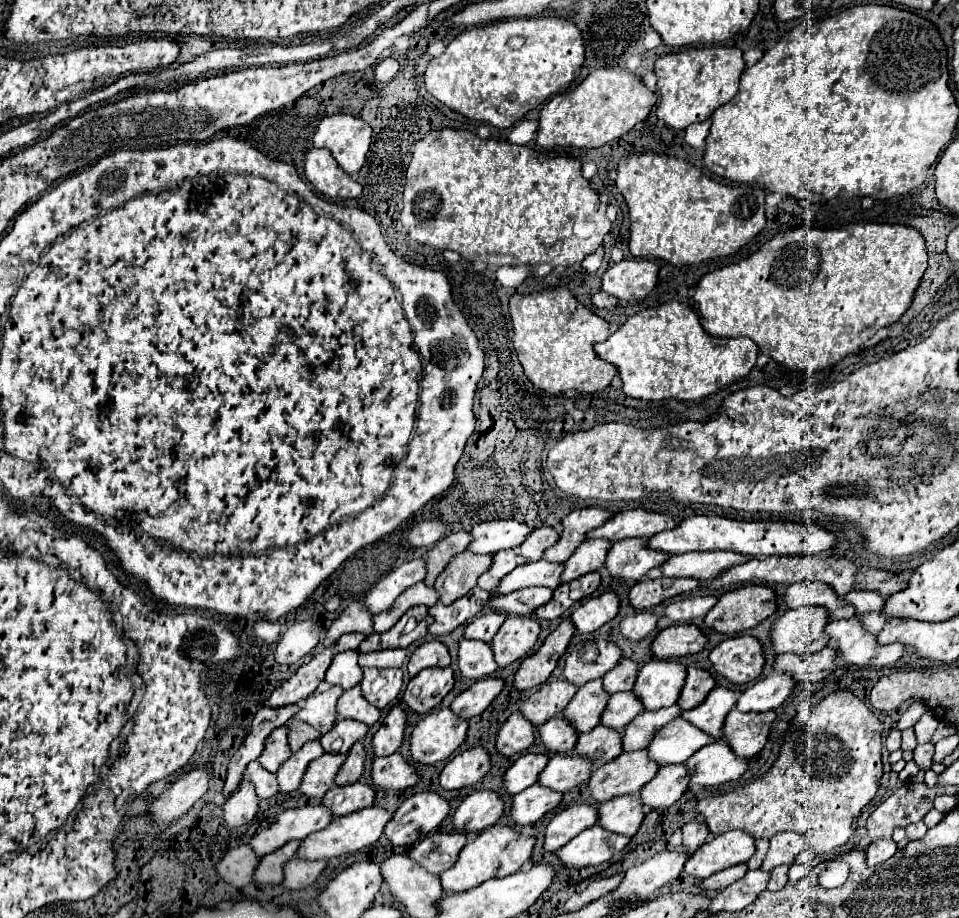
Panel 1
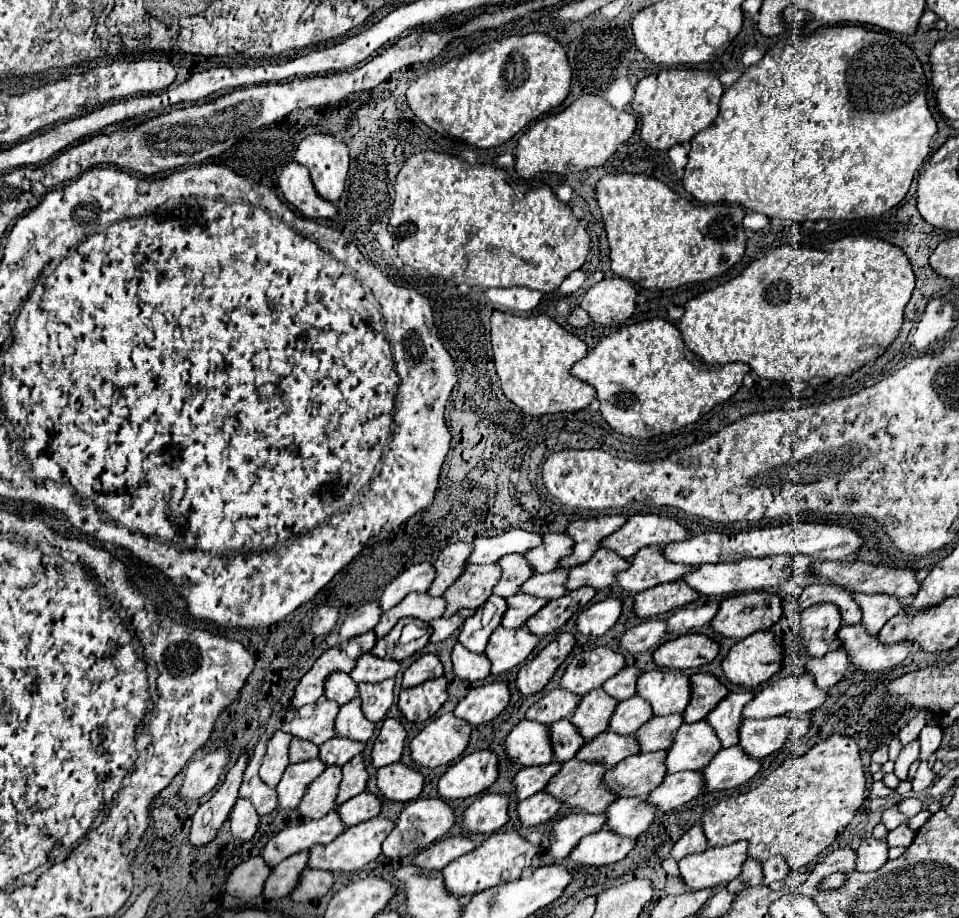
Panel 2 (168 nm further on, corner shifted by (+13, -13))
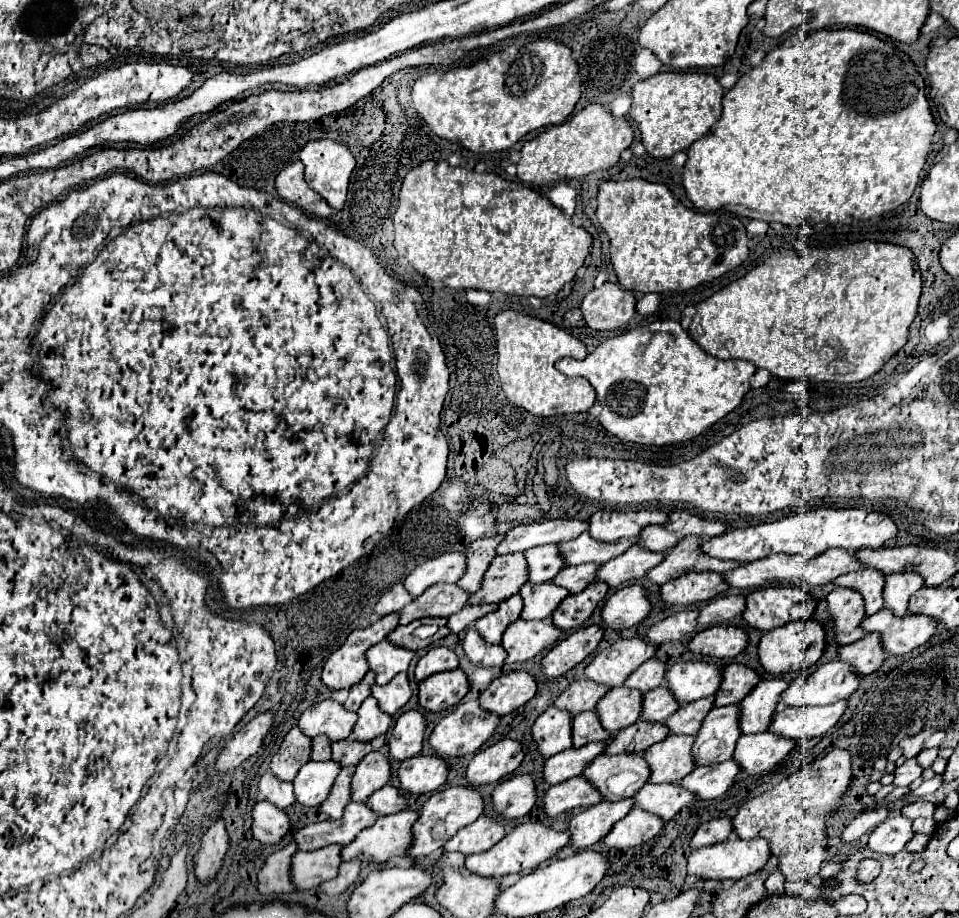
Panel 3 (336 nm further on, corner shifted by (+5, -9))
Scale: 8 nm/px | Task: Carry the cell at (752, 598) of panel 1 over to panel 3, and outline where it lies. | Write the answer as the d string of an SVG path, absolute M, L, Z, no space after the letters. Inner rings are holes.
M795 585L769 587L745 597L743 621L759 631L771 631L783 623L809 619L815 611L815 599Z

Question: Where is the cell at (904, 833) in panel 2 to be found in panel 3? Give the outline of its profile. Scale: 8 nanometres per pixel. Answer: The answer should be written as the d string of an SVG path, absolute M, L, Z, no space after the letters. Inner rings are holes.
M915 819L915 821L913 821L913 831L915 831L915 833L931 835L931 833L933 833L933 827L935 827L935 821L933 821L933 819Z

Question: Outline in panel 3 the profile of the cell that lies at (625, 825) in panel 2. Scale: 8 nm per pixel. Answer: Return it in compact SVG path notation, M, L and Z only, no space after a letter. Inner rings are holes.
M647 783L639 789L639 793L633 795L633 807L641 807L643 811L657 815L663 821L673 819L673 815L681 807L687 807L693 801L695 801L693 793L681 789L679 785L669 785L669 783L661 783L661 785Z

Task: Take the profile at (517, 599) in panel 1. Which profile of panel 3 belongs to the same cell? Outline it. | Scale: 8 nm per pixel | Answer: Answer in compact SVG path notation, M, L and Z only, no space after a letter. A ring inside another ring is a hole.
M525 583L521 587L519 595L523 599L521 619L529 621L529 619L549 617L557 609L557 605L569 595L569 591L563 587L557 587L553 583L541 583L541 585Z

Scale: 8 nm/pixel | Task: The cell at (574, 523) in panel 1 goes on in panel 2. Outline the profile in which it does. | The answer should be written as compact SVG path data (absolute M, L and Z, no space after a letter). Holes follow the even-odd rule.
M601 515L593 519L573 521L567 531L575 539L575 547L573 553L561 561L561 565L575 567L589 561L589 557L593 557L593 553L601 549L601 541L623 527L625 521L627 517L623 515Z

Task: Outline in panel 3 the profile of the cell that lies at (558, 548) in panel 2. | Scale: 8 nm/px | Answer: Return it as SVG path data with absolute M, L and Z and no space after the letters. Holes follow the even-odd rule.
M583 531L577 539L559 543L559 553L561 553L565 565L581 565L581 563L603 565L609 559L615 559L617 555L625 553L637 541L639 539L617 541L617 543L599 543L599 541L593 541L593 537L587 531Z

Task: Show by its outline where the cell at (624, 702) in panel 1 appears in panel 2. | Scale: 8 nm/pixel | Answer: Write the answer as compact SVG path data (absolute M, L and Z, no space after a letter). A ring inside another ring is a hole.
M633 695L625 701L619 701L611 717L609 731L615 731L619 735L631 735L641 725L645 725L651 717L653 717L653 709L649 709L649 701L645 701L639 695Z

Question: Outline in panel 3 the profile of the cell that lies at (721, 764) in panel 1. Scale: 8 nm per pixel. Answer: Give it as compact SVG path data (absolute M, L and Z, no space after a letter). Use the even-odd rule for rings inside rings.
M773 733L741 735L733 753L733 761L741 767L741 773L757 775L777 765L793 749L793 745L795 741L781 739Z

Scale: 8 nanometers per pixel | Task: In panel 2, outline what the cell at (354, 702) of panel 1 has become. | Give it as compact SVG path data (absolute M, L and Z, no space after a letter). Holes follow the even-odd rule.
M359 697L341 707L337 721L335 721L335 733L339 737L353 739L353 741L369 741L371 739L371 735L375 733L375 723L363 715Z

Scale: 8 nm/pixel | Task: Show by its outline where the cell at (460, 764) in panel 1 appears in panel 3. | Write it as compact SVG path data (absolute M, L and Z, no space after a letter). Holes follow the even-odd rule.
M501 739L495 745L479 751L465 773L469 785L489 785L511 775L523 761L521 745L513 739Z

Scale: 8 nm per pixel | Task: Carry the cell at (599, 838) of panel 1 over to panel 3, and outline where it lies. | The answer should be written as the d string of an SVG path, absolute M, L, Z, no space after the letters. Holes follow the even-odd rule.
M631 809L621 821L613 825L613 829L603 837L605 847L615 851L627 851L629 847L637 847L663 829L663 821L659 817L653 817L651 813L645 813L643 809Z

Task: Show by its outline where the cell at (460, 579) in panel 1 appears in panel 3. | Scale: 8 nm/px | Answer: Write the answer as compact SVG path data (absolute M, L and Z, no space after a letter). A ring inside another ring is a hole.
M523 553L497 555L481 583L481 589L469 597L471 605L499 603L515 595L527 577L527 565Z

